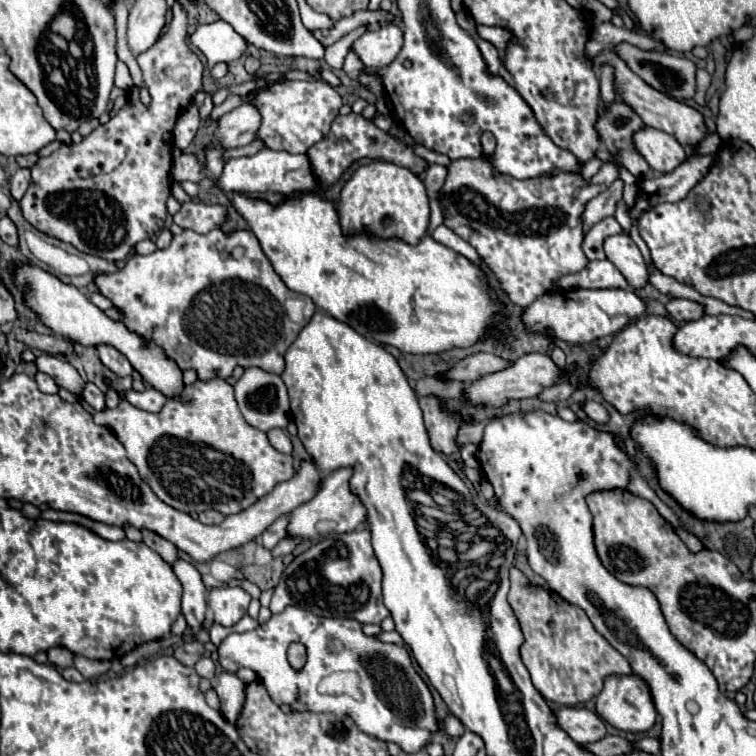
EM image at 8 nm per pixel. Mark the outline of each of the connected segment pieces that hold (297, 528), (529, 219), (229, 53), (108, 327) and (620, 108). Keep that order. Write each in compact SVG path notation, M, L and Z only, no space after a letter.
M339 468L333 470L323 478L321 490L315 494L313 500L297 506L289 514L289 536L303 536L303 538L313 538L313 536L325 536L325 534L341 534L341 532L353 532L357 526L367 522L367 510L363 502L359 502L359 496L351 490L349 480L351 480L353 470L351 468Z
M485 132L481 145L484 156L454 160L455 166L449 166L447 182L441 188L443 224L477 250L513 304L529 306L551 290L557 278L587 266L589 260L581 248L585 238L581 216L587 202L607 190L619 174L613 164L603 164L591 180L563 170L517 180L493 170L488 159L495 150L494 136Z
M223 20L197 26L197 30L189 36L189 42L203 52L207 68L213 68L217 62L233 62L241 58L249 46L247 40Z
M23 266L17 270L15 284L25 292L25 302L31 310L35 310L41 316L41 322L49 326L55 334L65 336L73 342L79 342L83 346L97 346L97 344L109 344L117 348L121 354L127 356L127 360L133 364L133 368L143 376L145 382L149 382L153 388L163 392L169 398L179 398L183 390L181 370L179 366L169 360L161 348L157 348L151 342L145 342L137 334L129 332L123 322L115 322L105 316L103 310L99 310L79 288L63 284L57 276L35 268L35 266Z
M613 102L597 120L599 136L607 144L609 152L617 154L621 164L629 168L637 178L643 178L649 172L647 160L631 144L633 132L643 126L643 120L623 102Z

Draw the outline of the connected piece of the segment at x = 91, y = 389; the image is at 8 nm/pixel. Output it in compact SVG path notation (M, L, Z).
M85 382L81 398L83 398L85 402L89 402L95 410L103 410L103 408L105 408L105 394L103 394L95 384L91 384L91 382Z

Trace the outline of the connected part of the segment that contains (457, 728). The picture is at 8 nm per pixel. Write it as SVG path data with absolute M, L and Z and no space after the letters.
M447 714L445 716L445 720L441 720L439 722L439 728L445 732L445 734L449 734L449 736L463 736L463 732L465 732L465 726L453 716L453 714Z

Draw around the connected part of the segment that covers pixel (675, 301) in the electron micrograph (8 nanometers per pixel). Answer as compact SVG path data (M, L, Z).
M671 298L667 302L667 312L675 322L689 322L689 320L699 320L701 316L705 316L703 304L691 302L685 298Z

